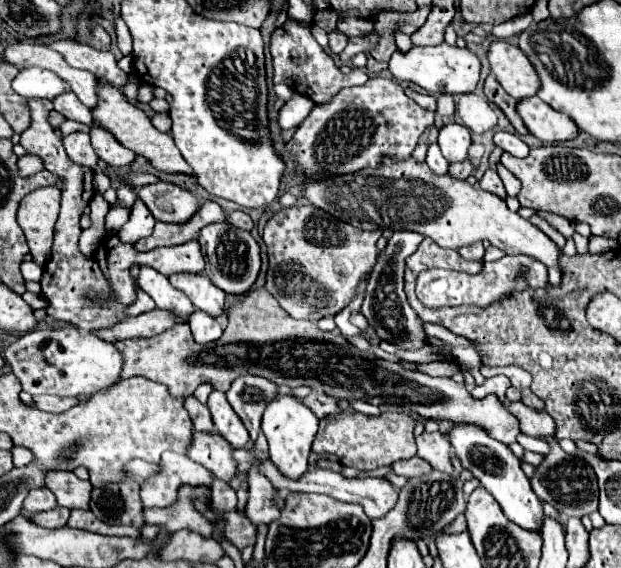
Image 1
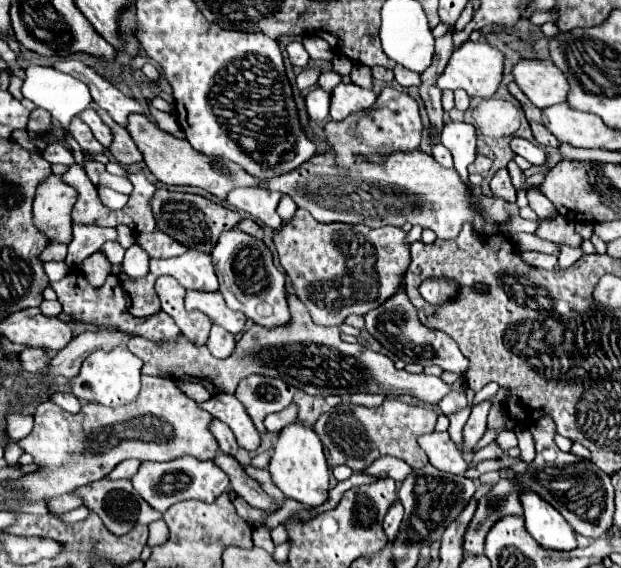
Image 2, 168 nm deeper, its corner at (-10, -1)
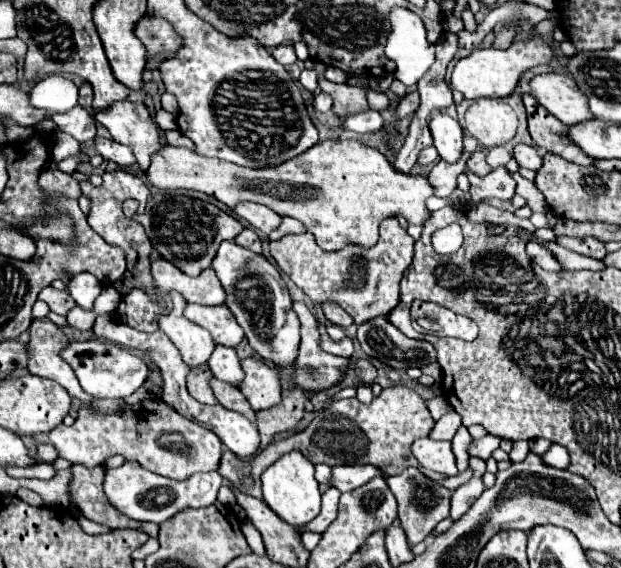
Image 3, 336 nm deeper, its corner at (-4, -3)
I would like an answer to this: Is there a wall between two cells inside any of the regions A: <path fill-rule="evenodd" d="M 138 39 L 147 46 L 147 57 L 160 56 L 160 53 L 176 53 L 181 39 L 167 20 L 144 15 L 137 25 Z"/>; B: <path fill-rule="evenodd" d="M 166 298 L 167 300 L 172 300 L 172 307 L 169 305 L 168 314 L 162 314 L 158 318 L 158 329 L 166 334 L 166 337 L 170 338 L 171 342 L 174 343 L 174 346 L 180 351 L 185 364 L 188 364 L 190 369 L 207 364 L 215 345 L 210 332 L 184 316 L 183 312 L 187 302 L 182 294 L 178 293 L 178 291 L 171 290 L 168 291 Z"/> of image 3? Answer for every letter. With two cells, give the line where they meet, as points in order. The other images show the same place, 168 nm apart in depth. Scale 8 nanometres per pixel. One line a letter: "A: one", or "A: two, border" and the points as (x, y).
A: one
B: one

